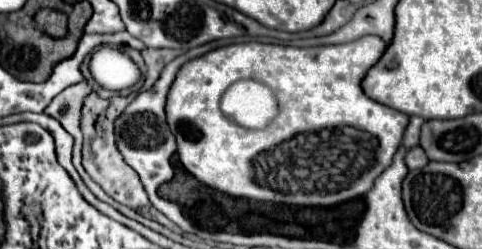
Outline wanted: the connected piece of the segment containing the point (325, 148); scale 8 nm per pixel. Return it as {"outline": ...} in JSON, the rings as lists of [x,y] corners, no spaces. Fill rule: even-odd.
{"outline":[[[362,36],[362,38],[358,38],[358,40],[354,40],[354,42],[348,42],[348,44],[338,44],[338,46],[314,46],[314,48],[294,48],[294,46],[280,46],[280,44],[262,44],[262,42],[244,42],[244,44],[230,44],[230,46],[220,46],[220,48],[216,48],[216,50],[212,50],[212,52],[208,52],[208,54],[204,54],[204,56],[200,56],[200,58],[194,58],[192,62],[186,62],[186,66],[184,68],[180,68],[178,70],[178,74],[176,74],[176,78],[174,78],[174,82],[172,82],[172,86],[170,86],[170,90],[168,90],[168,106],[166,106],[166,114],[168,114],[168,128],[172,130],[172,134],[174,134],[174,138],[176,138],[176,154],[178,154],[178,158],[180,158],[180,162],[182,162],[182,166],[196,178],[196,180],[200,180],[202,184],[206,184],[206,186],[210,186],[210,188],[214,188],[214,190],[220,190],[220,192],[224,192],[224,194],[228,194],[228,196],[234,196],[234,198],[245,198],[248,200],[260,200],[260,202],[276,202],[276,204],[294,204],[294,206],[334,206],[334,204],[340,204],[340,202],[346,202],[346,200],[352,200],[352,198],[356,198],[356,196],[362,196],[362,194],[366,194],[370,188],[372,188],[372,184],[374,184],[374,178],[376,176],[380,176],[382,172],[384,172],[384,168],[392,162],[392,156],[394,156],[394,152],[396,152],[396,148],[400,146],[400,142],[402,142],[402,134],[404,134],[404,128],[406,128],[406,124],[408,124],[408,116],[406,114],[400,114],[400,112],[396,112],[396,110],[392,110],[392,108],[388,108],[388,106],[382,106],[382,104],[378,104],[378,102],[374,102],[374,100],[370,100],[364,92],[362,92],[362,88],[360,88],[360,82],[362,82],[362,78],[364,78],[364,74],[368,72],[368,68],[374,64],[374,62],[378,62],[378,58],[382,56],[382,52],[386,50],[386,44],[380,40],[380,38],[376,38],[376,36]],[[220,94],[224,94],[222,96],[222,112],[226,114],[226,116],[230,116],[236,124],[240,124],[240,126],[236,126],[234,122],[228,122],[228,118],[224,118],[224,114],[220,114]]]}

